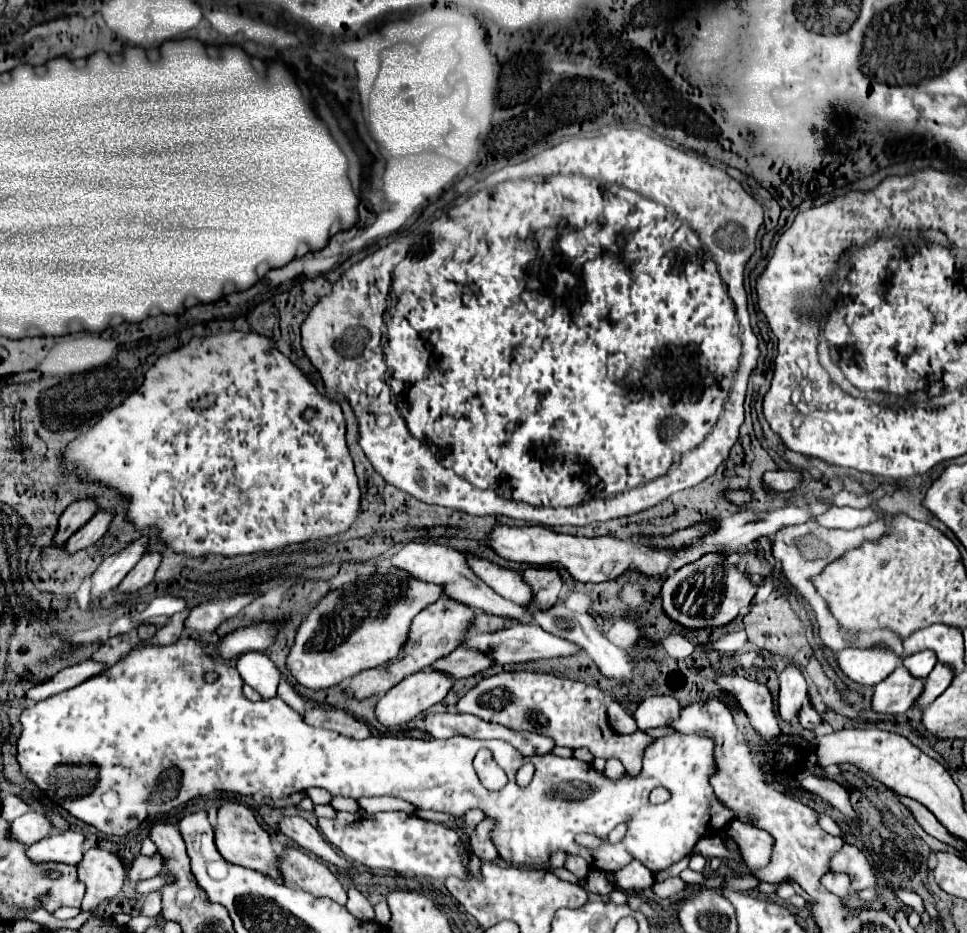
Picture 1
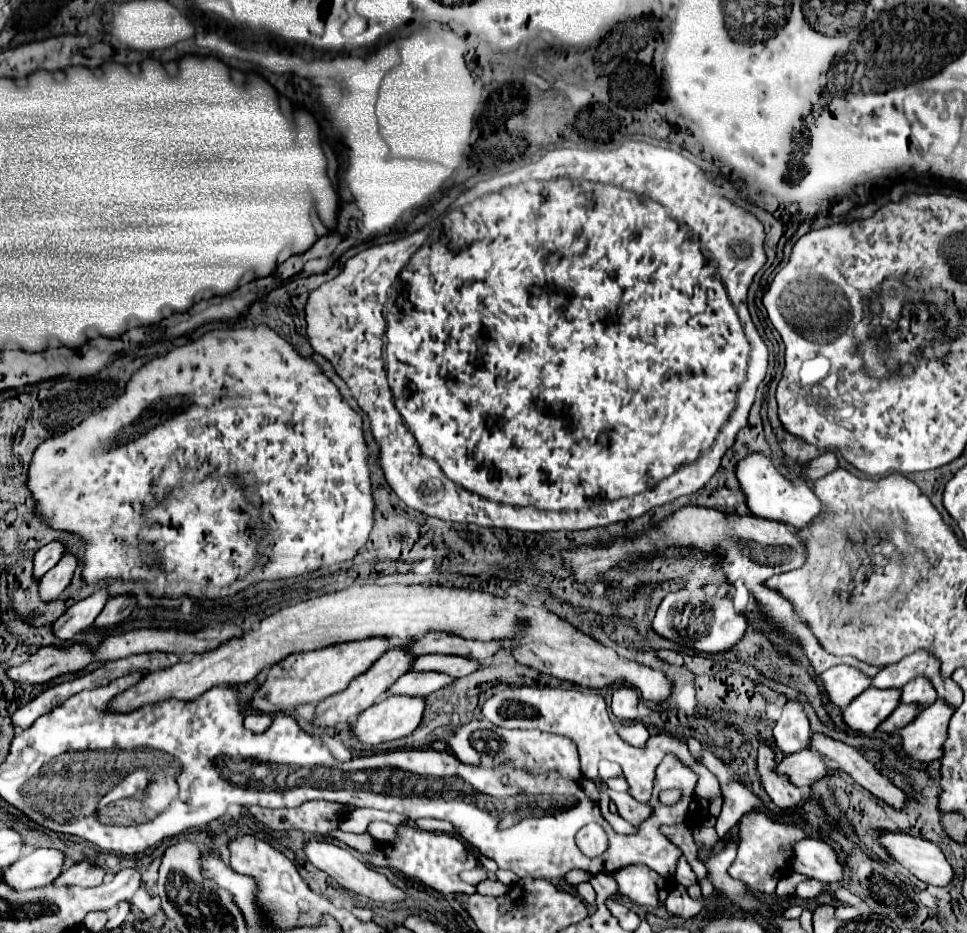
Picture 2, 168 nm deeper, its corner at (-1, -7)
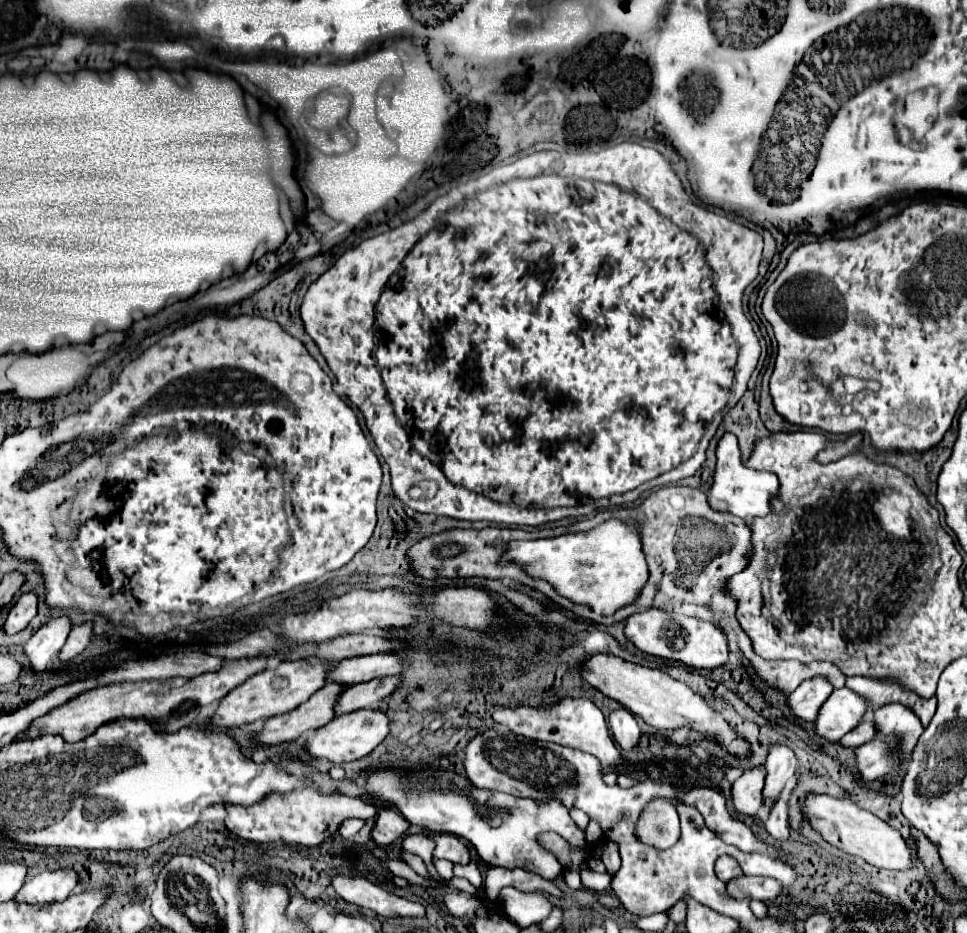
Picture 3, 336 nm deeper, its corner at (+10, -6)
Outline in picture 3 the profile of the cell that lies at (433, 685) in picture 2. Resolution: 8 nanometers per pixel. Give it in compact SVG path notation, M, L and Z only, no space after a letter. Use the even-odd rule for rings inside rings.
M385 676L385 678L353 684L341 694L335 712L343 714L359 708L377 708L377 702L397 692L401 684L403 684L403 676Z

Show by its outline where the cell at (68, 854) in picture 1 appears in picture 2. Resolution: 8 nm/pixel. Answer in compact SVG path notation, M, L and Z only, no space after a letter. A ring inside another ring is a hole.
M34 849L2 871L4 883L16 891L44 887L62 873L64 855L56 849Z

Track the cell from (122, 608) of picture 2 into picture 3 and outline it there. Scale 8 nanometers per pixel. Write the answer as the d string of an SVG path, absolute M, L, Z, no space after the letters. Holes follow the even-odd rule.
M83 622L81 626L75 626L71 630L61 654L59 654L59 660L61 662L69 662L75 656L79 656L89 646L91 636L93 636L93 622Z

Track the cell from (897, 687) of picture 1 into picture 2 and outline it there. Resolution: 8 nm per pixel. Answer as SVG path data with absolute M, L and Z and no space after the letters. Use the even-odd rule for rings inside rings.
M868 687L858 695L844 711L842 721L858 731L872 735L876 727L900 705L900 691L898 689L876 689Z

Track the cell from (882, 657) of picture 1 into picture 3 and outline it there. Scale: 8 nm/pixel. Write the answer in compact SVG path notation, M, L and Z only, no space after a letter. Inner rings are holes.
M813 676L799 684L799 688L789 696L791 710L801 720L815 720L823 702L833 694L833 684L827 676Z

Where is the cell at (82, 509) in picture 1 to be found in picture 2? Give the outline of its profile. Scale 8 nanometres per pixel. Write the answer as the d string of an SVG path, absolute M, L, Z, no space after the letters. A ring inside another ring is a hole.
M54 541L54 543L48 543L44 545L36 555L34 555L34 577L36 579L42 579L46 571L50 571L62 557L64 553L64 547L62 543Z

